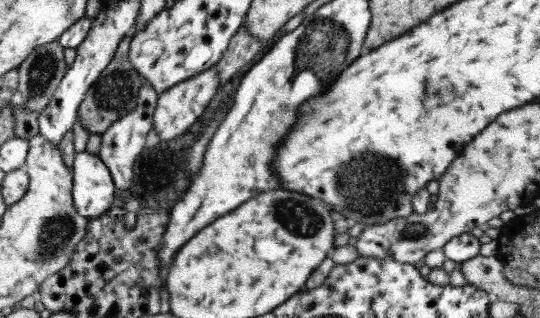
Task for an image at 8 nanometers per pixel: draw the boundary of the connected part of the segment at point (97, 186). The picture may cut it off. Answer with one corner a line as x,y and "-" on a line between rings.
87,151
75,153
72,160
71,198
78,215
91,219
115,205
117,190
109,169

